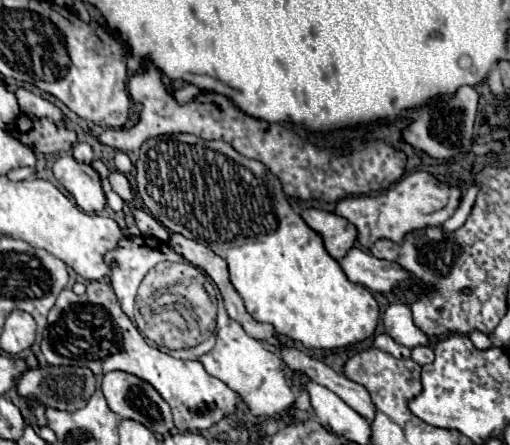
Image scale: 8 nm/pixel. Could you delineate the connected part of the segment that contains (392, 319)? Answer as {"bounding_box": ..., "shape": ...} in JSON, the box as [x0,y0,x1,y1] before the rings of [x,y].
{"bounding_box":[384,302,432,348],"shape":[[[394,302],[386,308],[384,312],[384,330],[388,336],[394,338],[394,342],[398,342],[400,346],[406,348],[416,348],[416,346],[430,346],[432,340],[420,330],[416,328],[416,324],[412,322],[412,312],[410,306],[404,302]]]}

